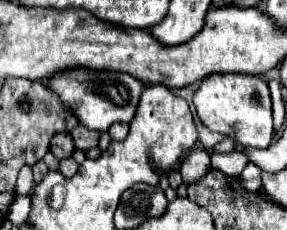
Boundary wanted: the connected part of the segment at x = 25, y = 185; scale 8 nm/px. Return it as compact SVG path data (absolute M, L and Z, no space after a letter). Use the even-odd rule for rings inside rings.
M24 165L20 169L20 175L18 175L18 183L16 183L16 193L18 195L28 195L32 189L32 167Z

